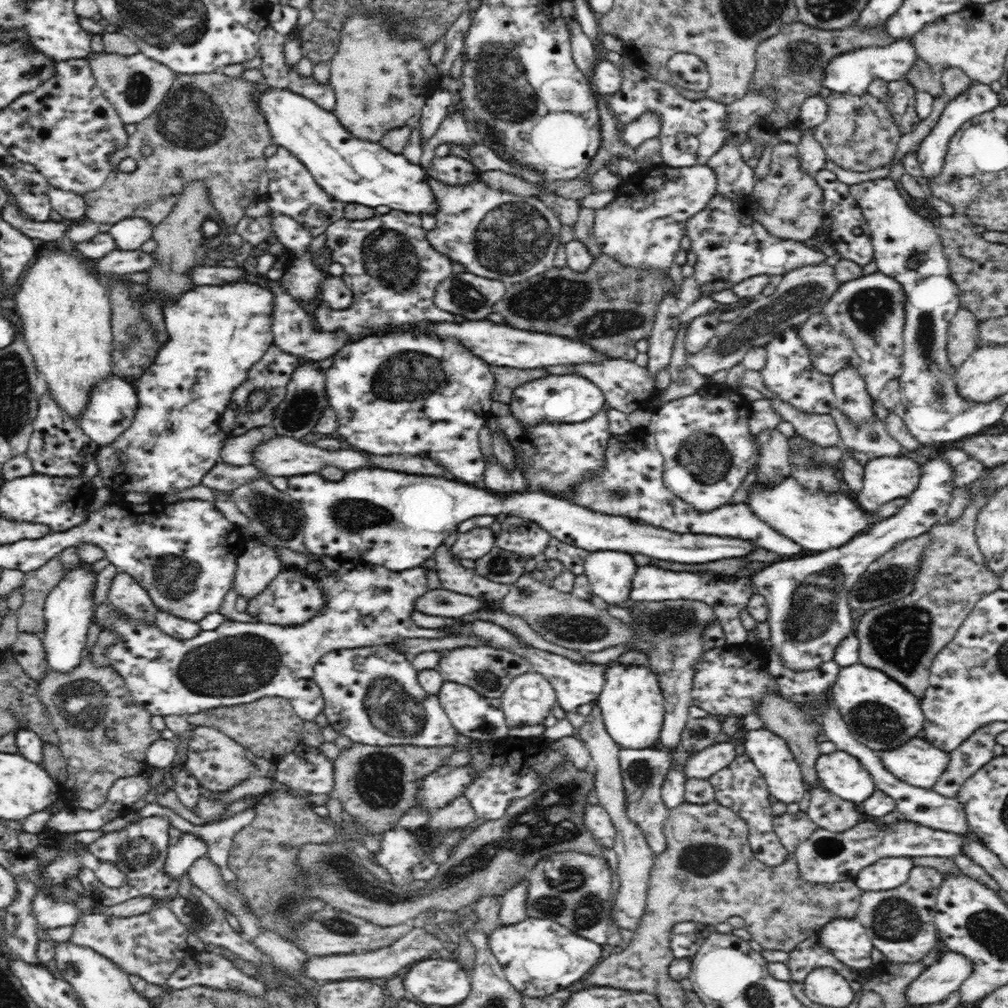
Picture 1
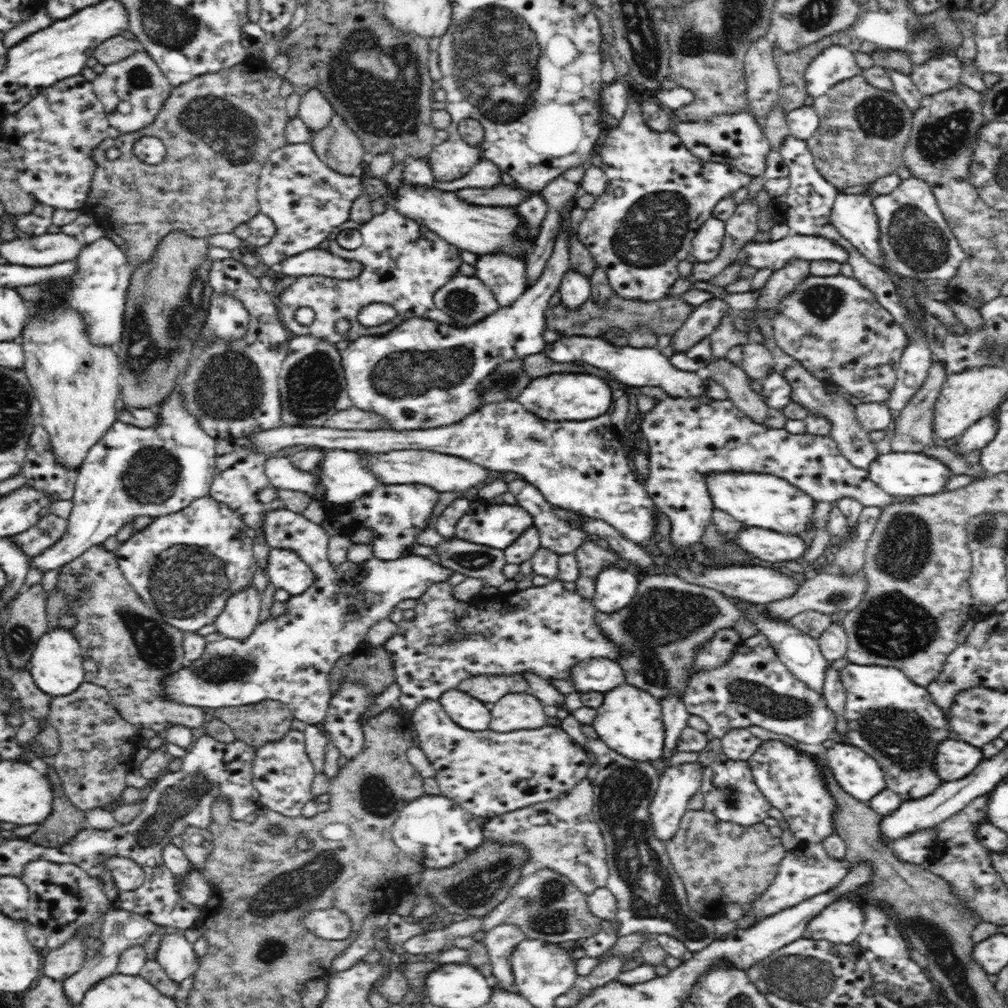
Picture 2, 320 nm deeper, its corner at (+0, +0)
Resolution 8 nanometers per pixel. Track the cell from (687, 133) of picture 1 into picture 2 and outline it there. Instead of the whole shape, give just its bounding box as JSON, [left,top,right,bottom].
[671,111,772,176]

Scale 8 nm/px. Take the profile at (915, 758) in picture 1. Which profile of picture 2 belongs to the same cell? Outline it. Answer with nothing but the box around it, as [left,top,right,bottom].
[935,739,982,782]

